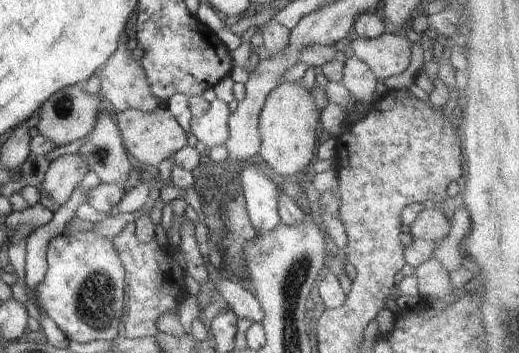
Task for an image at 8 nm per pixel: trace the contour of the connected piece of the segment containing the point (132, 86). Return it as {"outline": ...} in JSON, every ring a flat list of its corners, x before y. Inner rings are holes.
{"outline":[[125,34,119,39,118,48,115,53,106,61,106,64,96,72,101,81,101,96,105,101,110,101,120,112,126,109,136,109,143,113,151,114,159,107,165,107,166,102,159,101,153,93,151,87,147,85,147,77,143,73,143,67,138,61,132,59,132,47,126,39]]}

